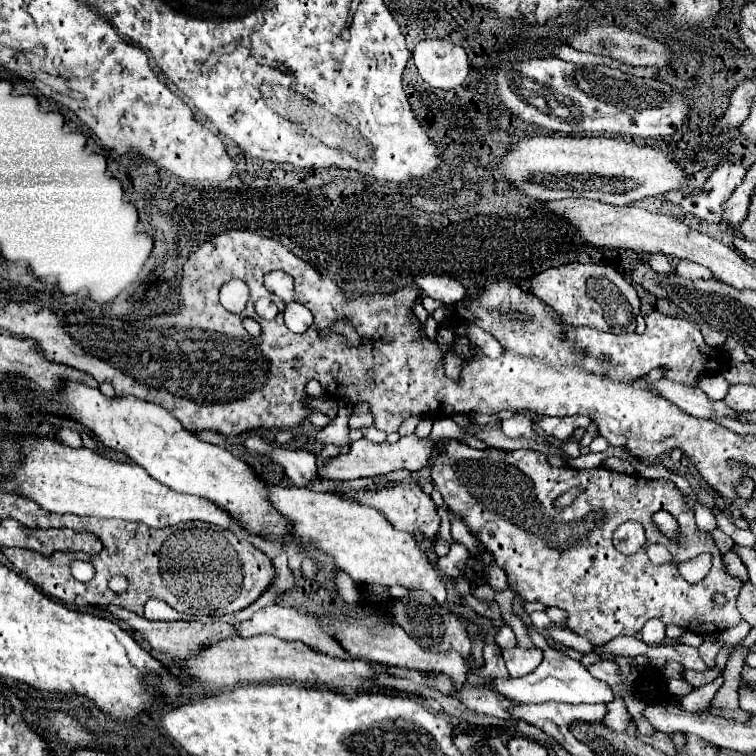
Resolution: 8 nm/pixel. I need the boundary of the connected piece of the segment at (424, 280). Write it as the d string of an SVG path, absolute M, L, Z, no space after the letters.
M418 276L416 284L426 296L442 300L444 304L458 304L468 298L468 290L448 276Z

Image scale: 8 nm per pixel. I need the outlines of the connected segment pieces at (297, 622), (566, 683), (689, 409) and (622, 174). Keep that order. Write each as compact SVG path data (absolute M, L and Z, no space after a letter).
M268 606L258 610L250 620L236 624L234 626L242 638L250 638L250 636L258 636L258 634L274 634L278 638L292 638L292 640L300 640L306 646L312 646L314 650L320 650L322 654L328 656L336 656L336 658L350 658L350 654L340 646L340 642L326 632L324 628L320 628L320 620L314 614L306 614L306 612L298 612L294 608L284 608L284 606Z
M526 626L526 632L536 646L544 648L542 664L522 678L508 678L508 680L496 682L496 686L494 686L496 692L500 692L516 702L524 702L524 704L540 704L540 702L548 702L548 700L566 702L566 704L582 704L582 702L584 704L598 704L598 702L606 704L612 700L612 690L608 690L608 686L604 686L604 682L592 678L578 660L572 660L572 658L552 650L546 644L546 638L534 626Z
M662 378L662 380L656 380L652 382L652 390L666 398L668 402L676 404L682 412L690 414L690 416L696 416L696 418L710 418L714 412L720 414L720 416L728 416L728 418L734 418L732 410L728 410L724 406L724 402L710 402L708 396L698 388L698 386L686 386L686 384L678 384L674 380L668 380L668 378Z
M534 136L514 144L506 156L502 156L500 174L506 176L518 190L538 200L564 200L564 198L588 198L606 204L632 204L636 200L666 194L668 190L680 190L692 182L682 174L682 168L668 160L660 150L638 146L634 142L616 138L570 138L570 136Z

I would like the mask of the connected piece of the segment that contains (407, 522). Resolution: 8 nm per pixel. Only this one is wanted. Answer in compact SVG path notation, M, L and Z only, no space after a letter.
M392 484L392 486L384 486L380 490L360 490L360 492L352 492L346 494L352 496L352 500L356 502L364 502L372 508L378 508L382 514L386 514L386 518L396 524L398 530L408 530L408 532L422 532L422 536L436 540L438 536L438 526L440 526L440 516L436 512L436 504L432 502L432 498L420 488L420 486L410 486L410 484Z

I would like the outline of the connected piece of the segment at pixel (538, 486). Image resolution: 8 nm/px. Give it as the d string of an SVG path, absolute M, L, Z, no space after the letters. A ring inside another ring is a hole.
M448 440L448 446L444 446L440 456L436 458L432 480L448 508L464 518L468 530L480 540L480 544L494 556L494 562L506 572L508 586L526 602L542 602L546 606L566 610L570 614L566 626L572 632L588 638L594 646L604 646L610 640L624 634L632 636L640 632L650 618L660 618L666 626L676 624L702 636L724 632L726 628L742 620L740 612L736 610L736 596L744 582L726 572L722 554L716 548L712 536L696 528L694 512L684 502L682 492L670 480L648 480L642 476L628 476L622 472L608 470L604 466L590 470L576 470L570 466L556 468L548 464L544 454L534 450L476 450L456 440ZM572 486L582 486L586 492L580 494L570 506L556 510L556 498L568 492ZM660 510L666 510L676 518L678 540L664 536L658 530L658 526L652 524L652 514ZM626 520L640 522L646 530L646 544L632 556L624 556L612 546L612 532ZM650 544L666 544L666 548L674 554L676 562L654 566L646 556L646 548ZM702 552L712 554L712 568L704 580L700 580L698 584L690 584L680 576L678 562L690 560ZM716 592L722 592L726 596L724 606L714 606L712 596Z

